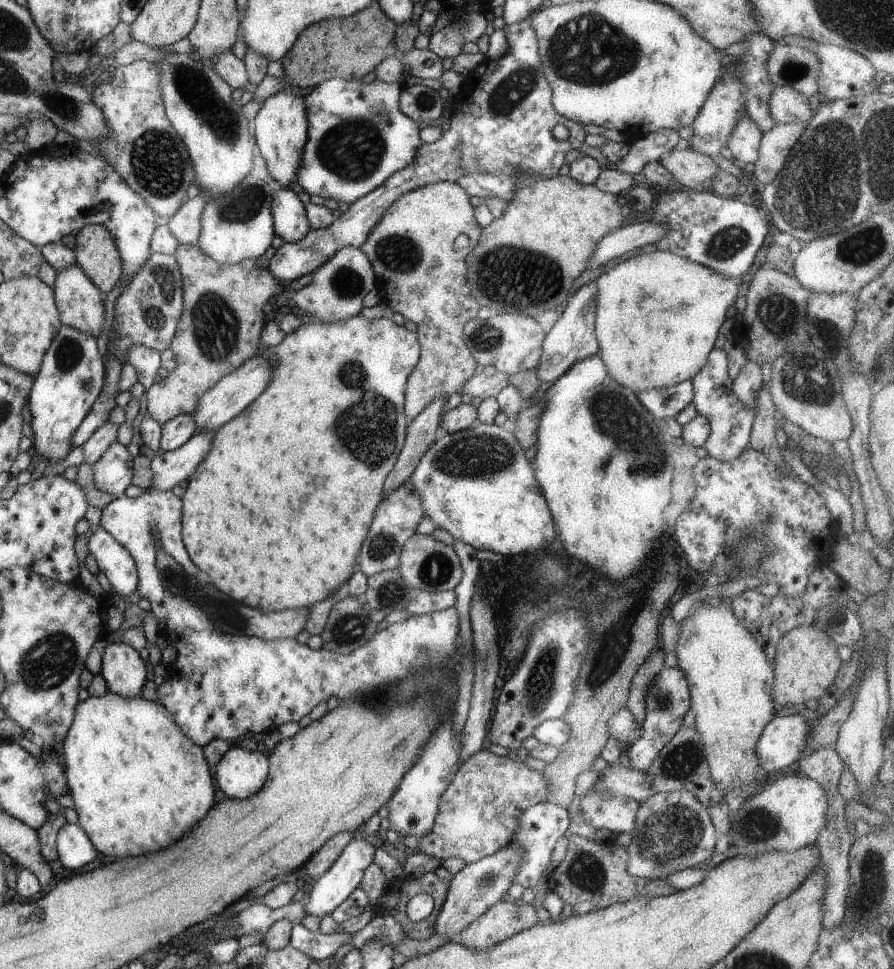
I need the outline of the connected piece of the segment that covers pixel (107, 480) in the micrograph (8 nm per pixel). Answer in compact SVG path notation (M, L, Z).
M118 441L111 442L99 460L91 465L95 488L111 496L123 495L133 476L133 457Z

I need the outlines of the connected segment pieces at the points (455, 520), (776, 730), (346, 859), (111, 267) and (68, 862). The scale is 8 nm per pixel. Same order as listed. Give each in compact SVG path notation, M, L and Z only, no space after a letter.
M479 423L454 433L438 434L408 478L413 494L421 500L423 515L453 539L474 550L491 550L503 556L533 552L543 544L551 544L555 530L543 494L533 478L533 466L523 453L513 434L493 423Z
M798 714L777 716L769 720L765 728L763 728L763 732L759 734L757 742L755 742L755 754L757 754L759 765L764 767L763 772L776 774L780 769L787 768L787 766L803 756L809 731L805 718Z
M355 836L347 846L344 846L335 862L332 862L331 866L327 868L327 872L324 872L317 880L314 880L314 883L307 886L308 898L303 902L305 915L321 918L323 914L333 912L335 907L340 902L343 902L352 890L359 886L363 870L373 862L375 845L376 843L368 841L366 838Z
M93 223L80 228L74 237L76 264L105 296L120 279L122 270L113 237L103 226Z
M63 823L57 830L55 844L63 868L77 870L96 856L95 847L77 823Z

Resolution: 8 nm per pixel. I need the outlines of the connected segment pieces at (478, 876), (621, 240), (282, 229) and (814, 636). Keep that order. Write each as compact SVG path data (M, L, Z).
M511 841L497 852L466 864L447 882L447 892L434 924L434 932L445 936L446 942L457 941L461 930L493 906L511 885L511 878L519 864L523 848L519 842Z
M647 218L643 222L619 227L595 244L586 267L597 268L629 250L641 248L645 244L655 244L657 240L661 240L663 230L665 228Z
M280 188L271 196L271 218L273 218L273 230L285 242L297 242L301 240L311 226L305 218L305 208L289 188Z
M801 625L786 632L775 646L772 672L771 700L774 704L799 704L806 700L821 698L833 684L833 678L843 664L837 656L838 644L825 632L809 625Z

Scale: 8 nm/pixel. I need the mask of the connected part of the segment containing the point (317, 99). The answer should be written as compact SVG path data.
M337 77L324 80L308 90L303 96L307 140L299 158L299 166L295 170L297 184L309 195L332 198L347 206L375 190L376 186L383 184L397 170L405 168L421 146L422 141L418 134L423 126L413 122L399 110L398 98L401 90L402 83L364 83L360 79L343 80Z

